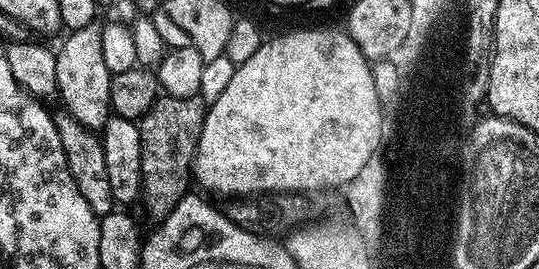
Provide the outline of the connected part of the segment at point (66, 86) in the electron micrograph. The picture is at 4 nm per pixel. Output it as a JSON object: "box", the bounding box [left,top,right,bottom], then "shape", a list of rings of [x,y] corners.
{"box":[55,20,112,129],"shape":[[[95,20],[86,25],[85,28],[80,28],[71,31],[68,37],[62,44],[60,50],[55,53],[55,64],[57,65],[57,95],[62,98],[65,106],[65,111],[74,116],[79,123],[83,124],[88,129],[101,129],[105,122],[108,121],[111,113],[109,104],[110,84],[112,83],[112,75],[104,63],[102,51],[102,34],[103,23]]]}

